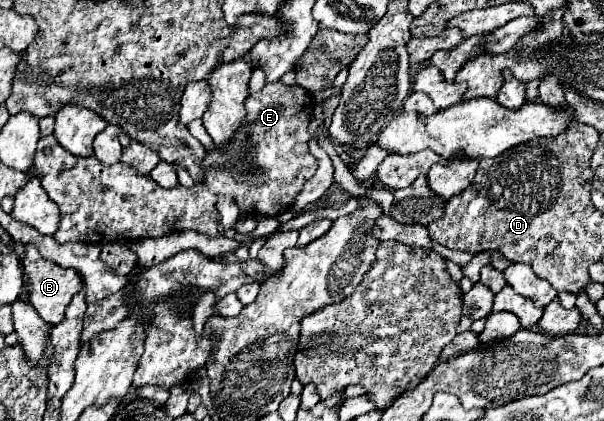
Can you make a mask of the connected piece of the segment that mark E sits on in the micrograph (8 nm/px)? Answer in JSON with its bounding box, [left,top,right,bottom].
[35,83,317,243]

